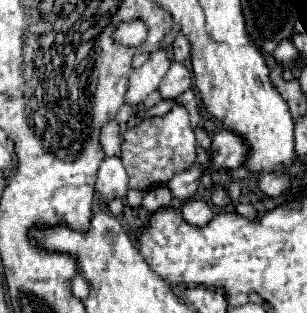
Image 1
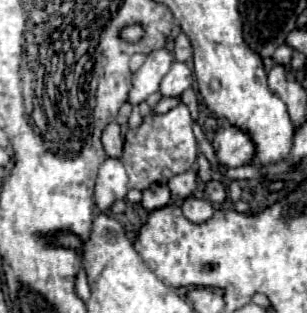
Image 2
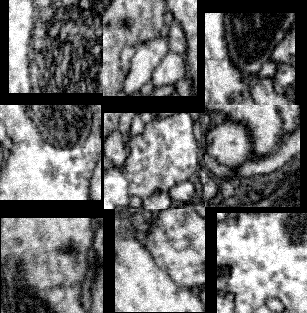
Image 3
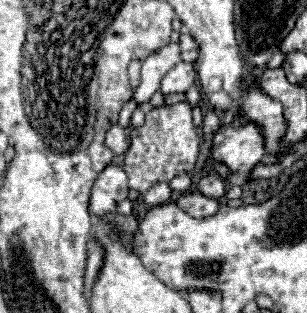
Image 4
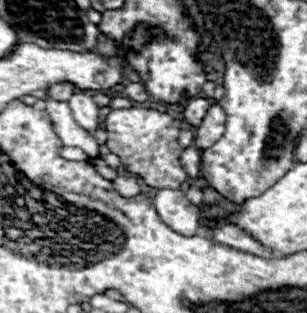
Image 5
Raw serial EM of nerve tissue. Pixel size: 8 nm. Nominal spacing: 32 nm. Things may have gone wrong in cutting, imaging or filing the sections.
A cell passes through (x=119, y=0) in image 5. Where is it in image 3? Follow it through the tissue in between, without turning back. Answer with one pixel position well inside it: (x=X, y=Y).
(x=286, y=77)

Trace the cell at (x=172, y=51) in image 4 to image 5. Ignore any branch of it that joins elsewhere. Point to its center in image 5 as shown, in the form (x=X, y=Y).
(x=65, y=123)

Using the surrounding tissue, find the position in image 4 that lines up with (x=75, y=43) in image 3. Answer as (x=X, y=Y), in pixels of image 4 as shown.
(x=66, y=54)

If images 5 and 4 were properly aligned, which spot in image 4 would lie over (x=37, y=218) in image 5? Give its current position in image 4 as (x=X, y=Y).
(x=63, y=60)

